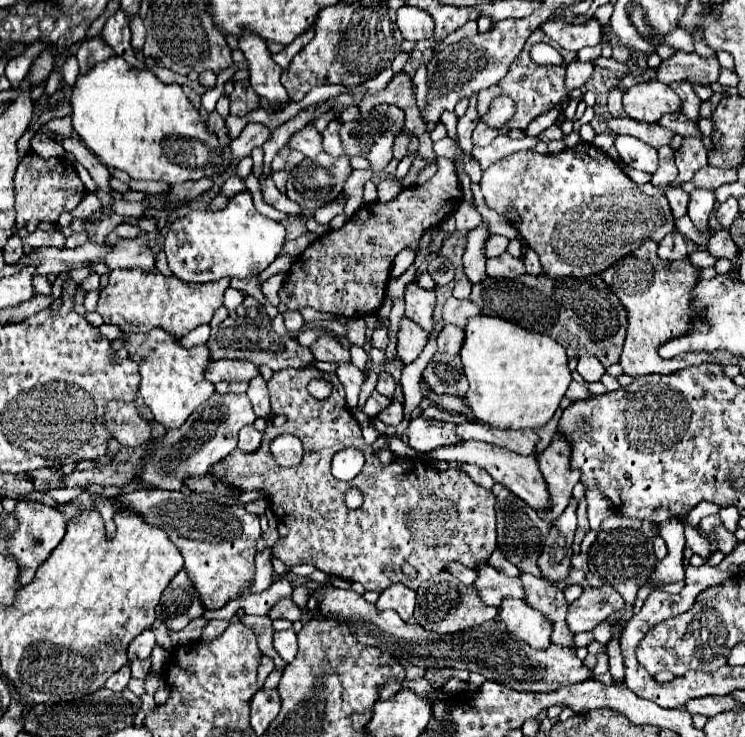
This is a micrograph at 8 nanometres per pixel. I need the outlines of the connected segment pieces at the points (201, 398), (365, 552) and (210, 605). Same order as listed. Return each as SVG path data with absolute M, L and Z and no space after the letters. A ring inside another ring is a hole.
M154 328L146 334L122 334L120 340L140 368L140 394L144 404L164 428L178 428L184 424L186 418L214 394L214 384L204 378L204 368L212 362L210 348L206 344L184 348L178 338L162 328Z
M314 366L306 370L276 372L268 382L268 390L274 412L284 414L286 424L278 428L266 424L262 450L258 450L258 454L242 454L240 450L234 450L234 454L228 454L222 462L210 468L210 472L214 472L226 484L238 486L244 492L264 490L268 494L266 500L270 502L276 518L288 526L288 536L278 540L274 546L274 556L288 568L312 564L330 576L360 582L366 590L374 592L382 592L388 584L392 584L392 580L384 576L384 568L392 568L398 582L418 590L424 580L442 572L452 560L466 568L486 564L496 548L494 494L474 484L462 470L438 470L418 458L394 458L392 464L382 466L372 446L364 444L360 424L346 406L344 386L336 374L326 374L326 378L334 382L334 392L326 402L320 402L308 394L308 382L320 376L324 374ZM278 434L294 434L300 438L304 446L302 464L294 468L280 468L276 464L268 444ZM346 442L350 442L348 446L356 446L364 452L366 464L354 480L340 482L330 474L330 462L338 450L348 448ZM350 488L364 492L364 504L354 512L350 512L344 504L344 494ZM426 498L442 498L442 502L450 502L450 506L458 510L458 514L454 514L454 522L450 522L450 560L446 560L446 538L438 538L438 530L434 530L434 534L422 534L422 542L418 542L418 538L410 538L410 510L414 510L418 502L426 502ZM454 538L458 546L456 558ZM406 562L418 568L416 580L402 574L400 566Z
M138 490L130 494L122 494L120 498L104 498L104 496L90 496L88 492L80 494L74 504L62 506L62 514L74 518L80 510L98 508L106 522L108 536L114 534L114 510L120 506L128 506L130 510L138 512L146 522L166 530L168 538L178 546L184 556L186 570L190 580L194 582L204 608L216 610L222 608L230 600L238 600L240 592L250 588L254 580L254 556L256 556L256 542L260 538L260 522L256 514L246 512L242 504L230 504L226 500L212 500L206 494L182 494L182 492L168 492L168 490Z

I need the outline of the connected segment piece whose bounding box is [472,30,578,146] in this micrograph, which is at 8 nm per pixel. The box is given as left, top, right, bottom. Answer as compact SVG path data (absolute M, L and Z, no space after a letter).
M536 30L536 32L528 38L526 48L524 48L524 50L518 54L518 58L510 64L508 74L506 74L498 84L490 86L490 88L482 90L482 94L478 94L478 114L480 114L480 116L484 116L484 114L488 112L488 108L490 108L490 104L492 104L492 100L494 100L496 96L508 96L508 98L512 98L512 100L514 100L514 106L516 106L516 112L514 112L514 116L512 116L504 126L500 126L500 128L490 128L486 122L480 120L478 126L476 126L476 130L474 130L474 134L472 134L472 144L474 144L474 146L488 146L498 134L504 134L504 132L510 130L510 128L524 130L534 118L538 118L540 114L546 114L548 110L556 108L558 104L562 104L562 102L568 98L568 90L564 88L564 66L570 64L572 60L578 60L576 52L572 54L572 52L568 52L568 50L562 50L558 44L554 44L554 48L562 54L564 64L558 66L558 68L556 68L556 66L540 68L540 66L536 66L536 64L530 60L530 48L532 48L534 42L550 42L550 44L554 44L550 38L546 38L546 34L544 34L542 30Z

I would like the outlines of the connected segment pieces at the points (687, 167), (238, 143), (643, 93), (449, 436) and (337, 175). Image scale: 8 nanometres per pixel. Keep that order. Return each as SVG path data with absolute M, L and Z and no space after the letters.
M683 138L682 145L678 150L675 150L674 154L678 176L668 186L681 186L684 182L688 182L700 168L704 168L708 164L708 156L706 156L702 140Z
M248 124L244 128L244 132L232 140L230 148L232 148L232 154L234 154L234 164L238 160L242 160L244 156L250 156L250 152L258 146L262 146L266 140L270 138L270 130L262 124Z
M650 80L626 90L624 110L632 120L656 124L664 114L680 112L680 98L672 92L670 86L658 80Z
M426 418L410 420L408 438L410 438L410 446L418 452L430 452L442 446L452 446L462 442L454 430L454 424L444 424Z
M320 152L316 158L306 158L302 164L298 164L290 172L290 178L286 184L286 194L290 200L298 202L306 212L314 212L316 208L326 206L336 200L336 196L342 192L342 186L350 174L352 174L350 158L346 158L344 154L338 158L332 158L330 154Z

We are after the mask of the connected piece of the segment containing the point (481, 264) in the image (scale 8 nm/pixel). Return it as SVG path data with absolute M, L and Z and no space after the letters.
M484 224L474 228L468 234L468 244L464 252L464 274L466 278L476 284L486 278L486 256L484 256L484 242L488 238L488 230Z

